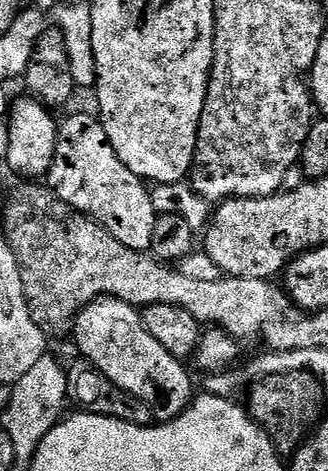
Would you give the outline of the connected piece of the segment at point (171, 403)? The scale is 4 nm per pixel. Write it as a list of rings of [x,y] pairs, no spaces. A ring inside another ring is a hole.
[[[97,298],[79,312],[73,324],[71,338],[81,349],[80,357],[93,362],[111,384],[119,384],[123,392],[139,396],[147,408],[151,408],[158,423],[179,417],[195,397],[193,378],[185,371],[186,363],[171,356],[143,328],[138,307],[128,306],[118,298]]]

